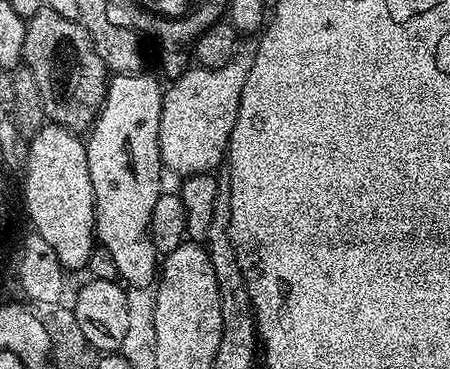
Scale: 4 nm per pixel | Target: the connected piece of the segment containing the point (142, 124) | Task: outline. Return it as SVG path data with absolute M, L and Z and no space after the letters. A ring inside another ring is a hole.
M113 74L102 109L86 135L90 181L96 198L96 237L99 246L114 257L117 276L129 288L151 288L158 279L158 256L148 226L154 201L162 194L158 125L164 91L161 80L148 74Z

